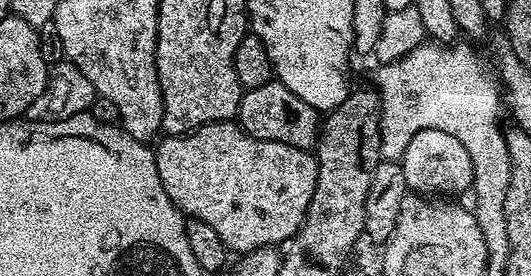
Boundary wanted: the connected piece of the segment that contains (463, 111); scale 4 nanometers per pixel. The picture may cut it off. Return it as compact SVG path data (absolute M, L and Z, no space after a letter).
M424 43L417 46L409 55L399 61L383 63L378 66L374 84L379 94L379 118L381 119L381 143L385 147L402 147L422 129L449 131L461 143L465 143L465 151L473 159L473 175L475 176L474 192L479 192L479 209L477 216L479 226L485 235L487 253L493 253L493 245L499 237L499 189L509 191L509 175L511 160L507 150L507 138L504 126L499 126L499 85L491 74L491 69L475 54L476 46L471 43Z

